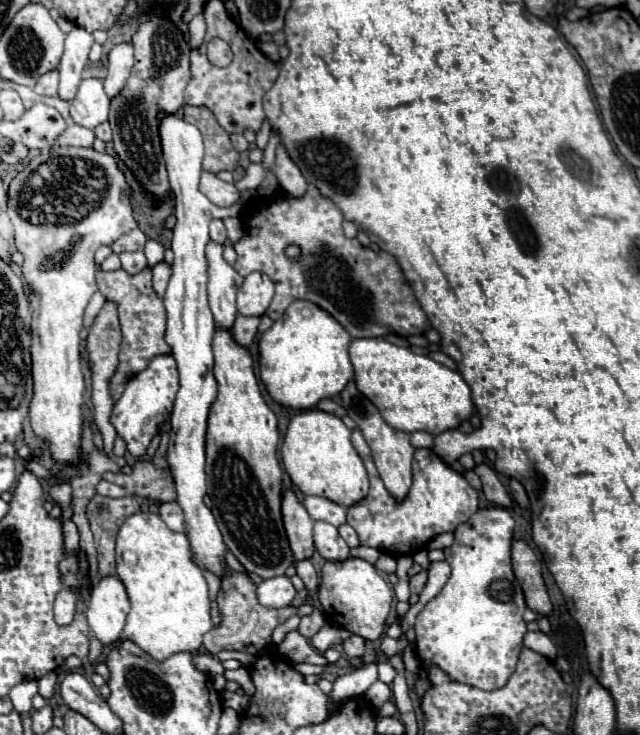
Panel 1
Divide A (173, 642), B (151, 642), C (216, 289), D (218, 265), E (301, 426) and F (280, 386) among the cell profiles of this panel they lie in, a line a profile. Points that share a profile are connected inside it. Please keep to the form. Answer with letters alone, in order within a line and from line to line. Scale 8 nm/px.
A B
C D
E
F

